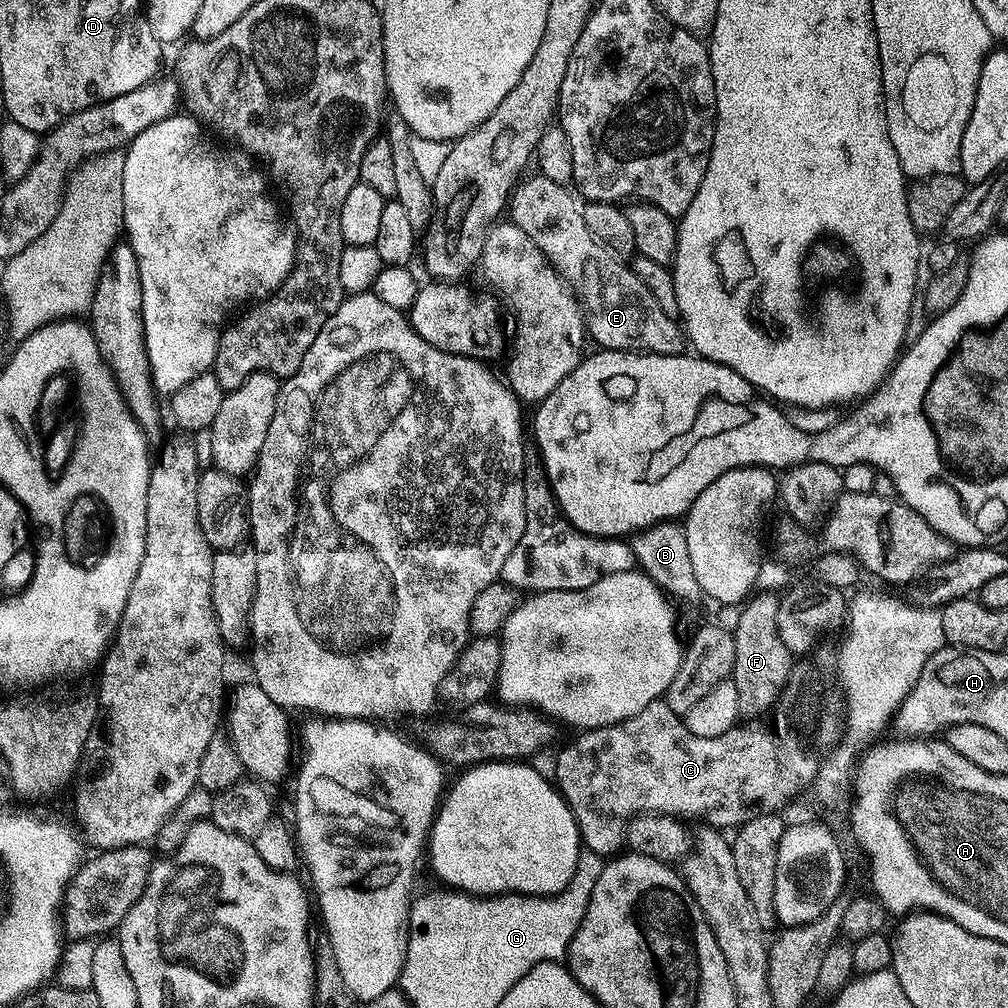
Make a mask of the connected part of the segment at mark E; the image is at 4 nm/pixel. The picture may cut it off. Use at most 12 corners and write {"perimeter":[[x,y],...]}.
{"perimeter":[[539,174],[512,189],[526,230],[609,352],[681,355],[686,332]]}

